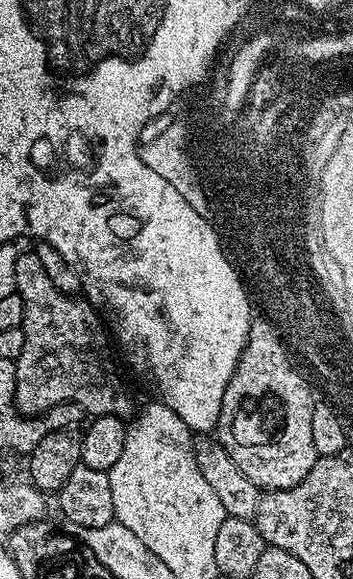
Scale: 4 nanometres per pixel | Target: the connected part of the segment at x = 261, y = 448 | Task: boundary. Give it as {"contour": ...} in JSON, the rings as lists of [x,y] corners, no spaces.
{"contour":[[[253,321],[248,327],[248,336],[244,340],[244,351],[236,370],[229,378],[220,404],[220,415],[214,431],[219,445],[238,464],[240,471],[258,488],[287,488],[300,481],[308,469],[315,464],[318,453],[312,447],[314,432],[310,432],[310,393],[305,390],[304,382],[289,370],[288,361],[280,344],[283,341],[281,331],[271,321]]]}

